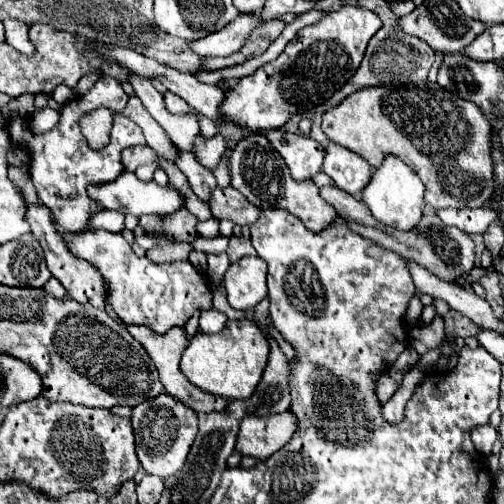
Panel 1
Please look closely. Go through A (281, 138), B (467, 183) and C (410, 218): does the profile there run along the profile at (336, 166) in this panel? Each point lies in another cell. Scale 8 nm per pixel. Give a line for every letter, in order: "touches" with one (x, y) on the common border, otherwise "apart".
A: touches (323, 159)
B: touches (354, 152)
C: touches (367, 183)

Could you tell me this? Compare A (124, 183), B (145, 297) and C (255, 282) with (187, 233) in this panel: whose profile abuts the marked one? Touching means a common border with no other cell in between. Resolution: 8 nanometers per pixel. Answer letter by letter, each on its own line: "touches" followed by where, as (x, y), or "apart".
A: touches (161, 214)
B: touches (164, 262)
C: apart

